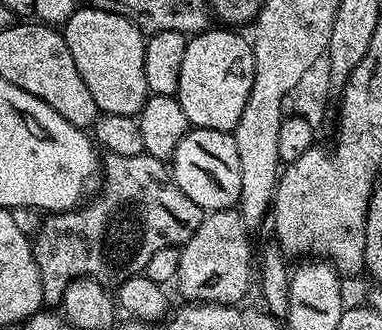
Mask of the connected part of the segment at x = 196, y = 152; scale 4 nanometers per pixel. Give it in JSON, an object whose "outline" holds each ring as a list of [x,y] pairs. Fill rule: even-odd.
{"outline":[[[189,129],[170,159],[173,182],[206,212],[230,210],[239,203],[242,192],[242,167],[238,164],[238,144],[227,130]]]}

